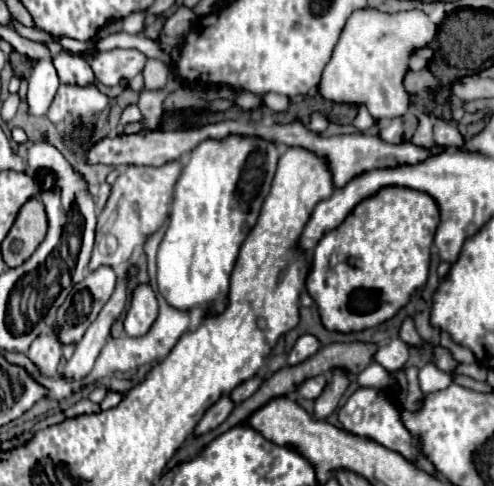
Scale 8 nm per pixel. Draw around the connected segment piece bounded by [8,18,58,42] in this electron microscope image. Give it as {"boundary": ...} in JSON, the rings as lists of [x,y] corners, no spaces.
{"boundary":[[[14,18],[8,22],[8,28],[14,30],[14,32],[18,32],[22,38],[28,38],[28,40],[34,40],[34,42],[58,42],[58,38],[54,38],[54,36],[50,36],[50,34],[38,30],[38,28],[28,28],[28,26],[20,24]]]}

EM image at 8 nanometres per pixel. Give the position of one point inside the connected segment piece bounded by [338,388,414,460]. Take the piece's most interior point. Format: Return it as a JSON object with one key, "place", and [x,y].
{"place":[369,413]}

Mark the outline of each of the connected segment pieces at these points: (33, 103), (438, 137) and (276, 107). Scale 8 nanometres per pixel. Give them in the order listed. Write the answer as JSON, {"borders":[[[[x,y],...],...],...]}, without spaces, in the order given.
{"borders":[[[[38,60],[28,78],[28,106],[30,114],[44,116],[54,100],[54,94],[60,86],[58,74],[52,60]]],[[[436,120],[434,122],[434,142],[442,148],[462,148],[464,146],[464,136],[458,132],[458,128],[450,122]]],[[[266,94],[264,96],[264,102],[270,110],[274,112],[282,112],[282,110],[288,110],[290,106],[290,98],[288,96],[280,96],[280,94]]]]}

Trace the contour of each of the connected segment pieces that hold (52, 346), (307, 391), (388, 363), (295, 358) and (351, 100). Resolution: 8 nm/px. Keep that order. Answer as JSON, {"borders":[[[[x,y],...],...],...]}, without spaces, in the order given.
{"borders":[[[[48,332],[42,338],[36,338],[26,352],[26,356],[32,360],[32,364],[38,366],[42,376],[52,378],[58,372],[58,364],[62,358],[62,346],[56,340],[54,332]]],[[[320,374],[320,376],[316,376],[316,378],[310,378],[310,380],[306,380],[302,386],[300,386],[300,396],[304,396],[304,398],[310,398],[310,400],[316,400],[320,394],[322,394],[322,390],[326,388],[326,382],[328,382],[328,376],[326,374]]],[[[394,338],[386,346],[380,346],[374,354],[374,362],[378,362],[388,372],[398,372],[406,360],[408,360],[408,346],[400,338]]],[[[310,334],[300,336],[298,342],[294,344],[290,356],[288,356],[288,366],[294,366],[294,364],[298,364],[298,362],[304,362],[304,360],[310,358],[318,348],[320,348],[320,342],[318,342],[314,336],[310,336]]],[[[374,8],[354,10],[348,18],[332,58],[322,72],[318,94],[334,104],[366,106],[372,118],[398,118],[410,108],[410,94],[404,88],[404,74],[410,68],[412,52],[434,41],[438,26],[420,10],[386,14]]]]}

